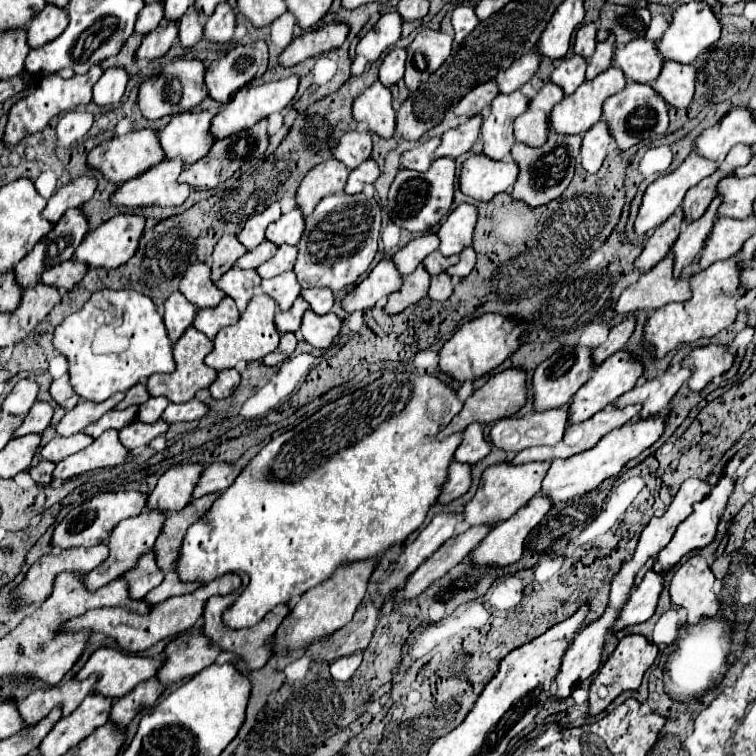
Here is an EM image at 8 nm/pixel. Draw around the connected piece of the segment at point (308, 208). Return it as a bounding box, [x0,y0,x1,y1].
[296,158,350,218]

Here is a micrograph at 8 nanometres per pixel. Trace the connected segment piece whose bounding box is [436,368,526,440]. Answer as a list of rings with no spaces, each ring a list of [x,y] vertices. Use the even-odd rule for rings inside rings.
[[[508,368],[504,372],[498,372],[494,376],[488,378],[488,382],[484,386],[480,386],[466,402],[464,402],[464,408],[462,412],[436,436],[436,440],[442,440],[454,432],[462,432],[466,430],[468,424],[472,422],[482,422],[482,424],[488,424],[488,422],[496,422],[500,418],[506,418],[506,416],[514,416],[522,406],[526,404],[526,372],[520,370],[520,368]]]

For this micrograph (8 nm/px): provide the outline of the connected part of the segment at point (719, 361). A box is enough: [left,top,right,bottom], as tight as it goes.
[682,344,734,390]

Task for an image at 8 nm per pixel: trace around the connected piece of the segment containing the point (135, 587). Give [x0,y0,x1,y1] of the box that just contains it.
[122,552,164,600]

